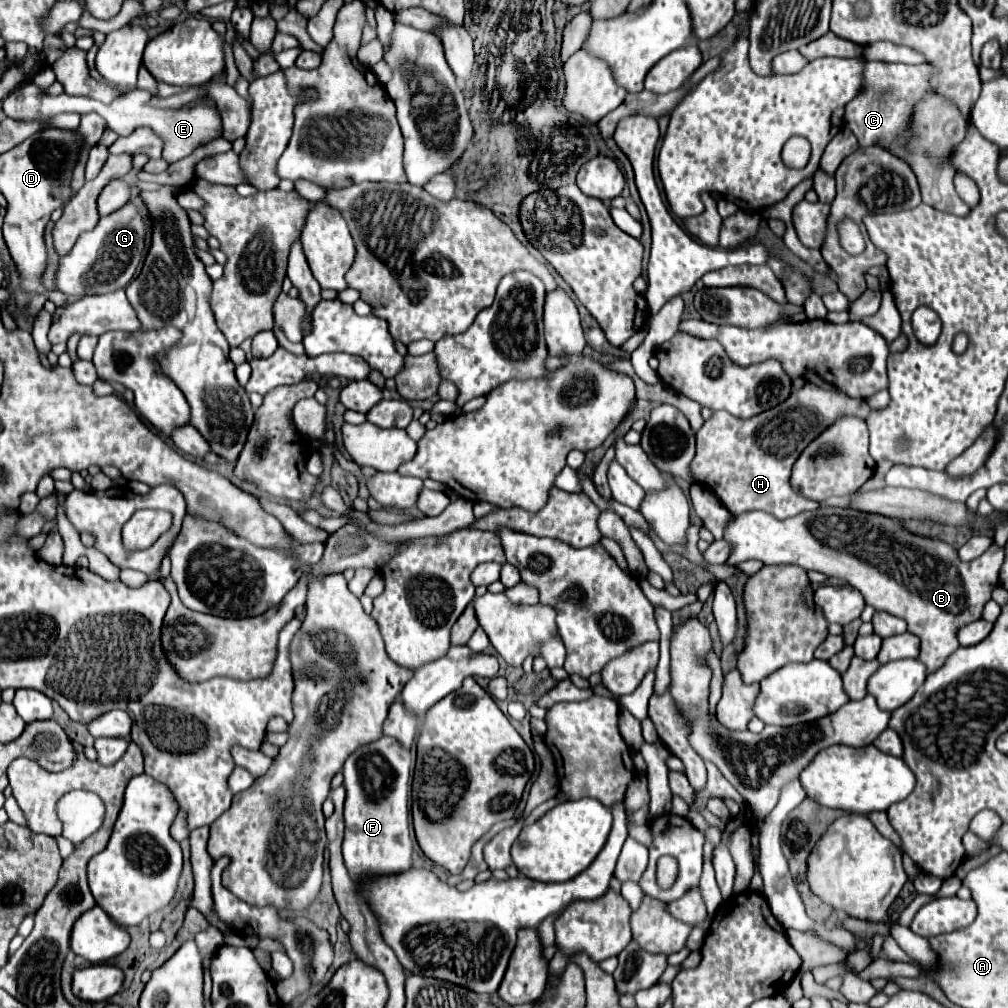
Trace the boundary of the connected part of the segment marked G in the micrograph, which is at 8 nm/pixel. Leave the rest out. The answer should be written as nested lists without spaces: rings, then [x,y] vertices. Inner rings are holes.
[[[141,199],[129,201],[115,213],[101,217],[93,231],[87,231],[77,239],[69,255],[61,259],[57,271],[57,289],[67,295],[83,297],[83,295],[103,295],[127,287],[129,281],[135,277],[137,265],[147,253],[149,243],[151,243],[149,211],[147,207],[143,207]]]

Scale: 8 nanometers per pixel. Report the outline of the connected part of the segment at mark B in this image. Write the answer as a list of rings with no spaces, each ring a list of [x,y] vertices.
[[[841,507],[805,511],[785,521],[761,511],[733,515],[723,539],[733,549],[727,559],[731,567],[745,559],[757,559],[763,565],[799,565],[805,571],[821,571],[859,589],[865,603],[877,611],[905,619],[909,631],[921,639],[919,661],[925,663],[927,673],[945,665],[947,657],[961,647],[957,631],[981,619],[993,587],[999,585],[999,569],[1005,559],[1005,549],[991,543],[979,559],[963,563],[957,551],[943,541],[915,537],[899,521],[883,515]]]

